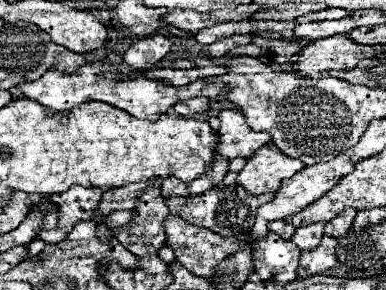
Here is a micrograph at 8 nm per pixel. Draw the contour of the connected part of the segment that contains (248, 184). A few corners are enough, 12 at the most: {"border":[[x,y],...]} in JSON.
{"border":[[268,143],[238,173],[254,195],[278,185],[302,167]]}

